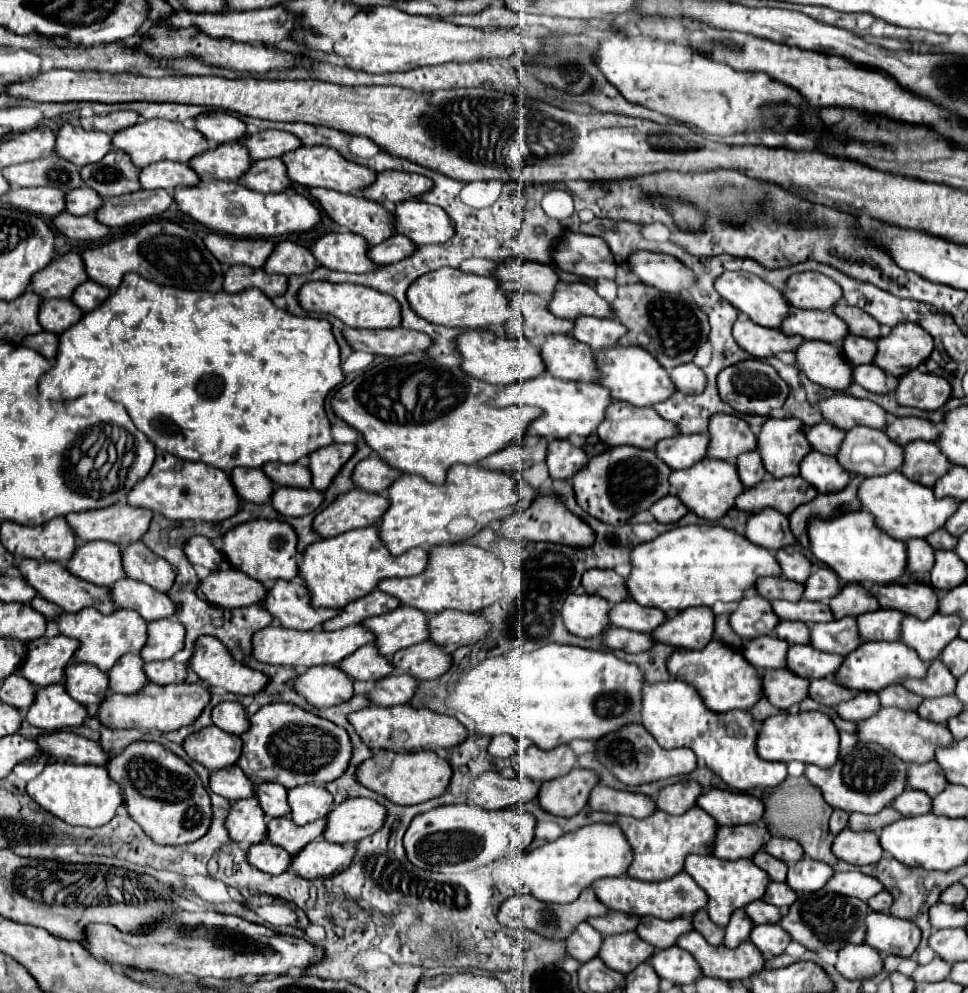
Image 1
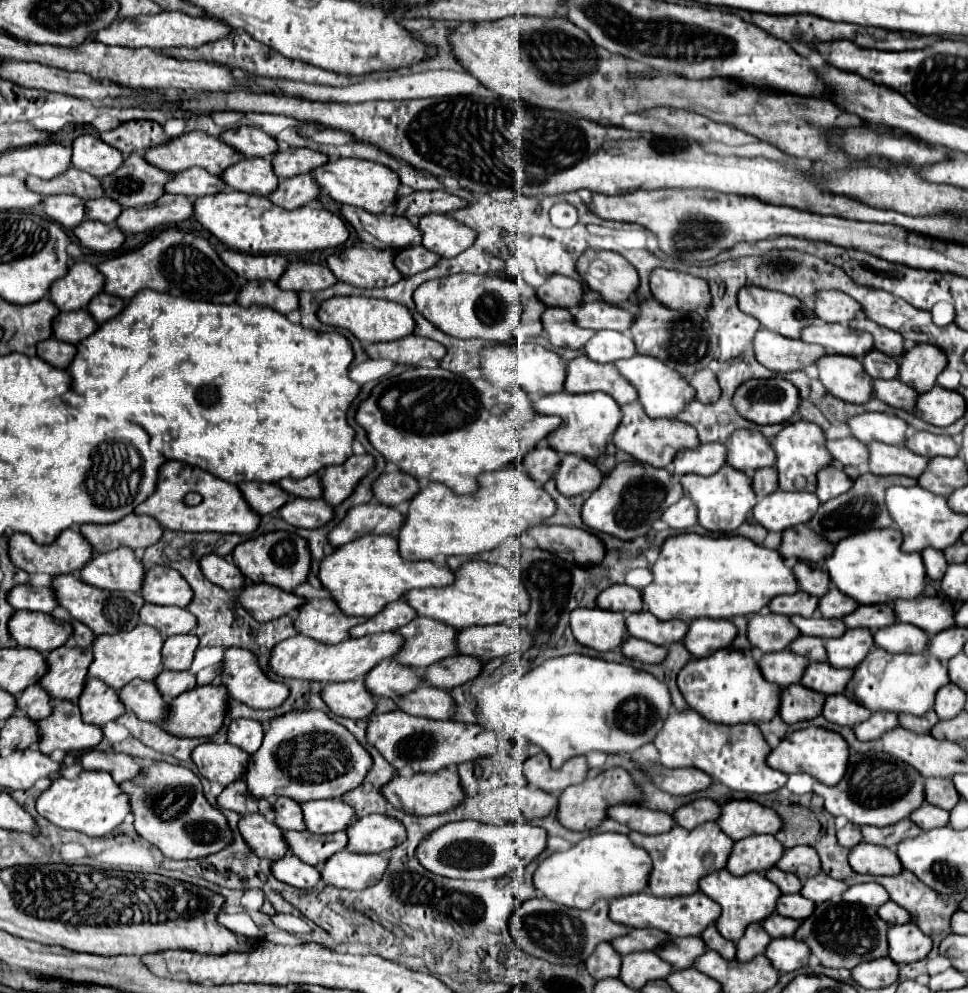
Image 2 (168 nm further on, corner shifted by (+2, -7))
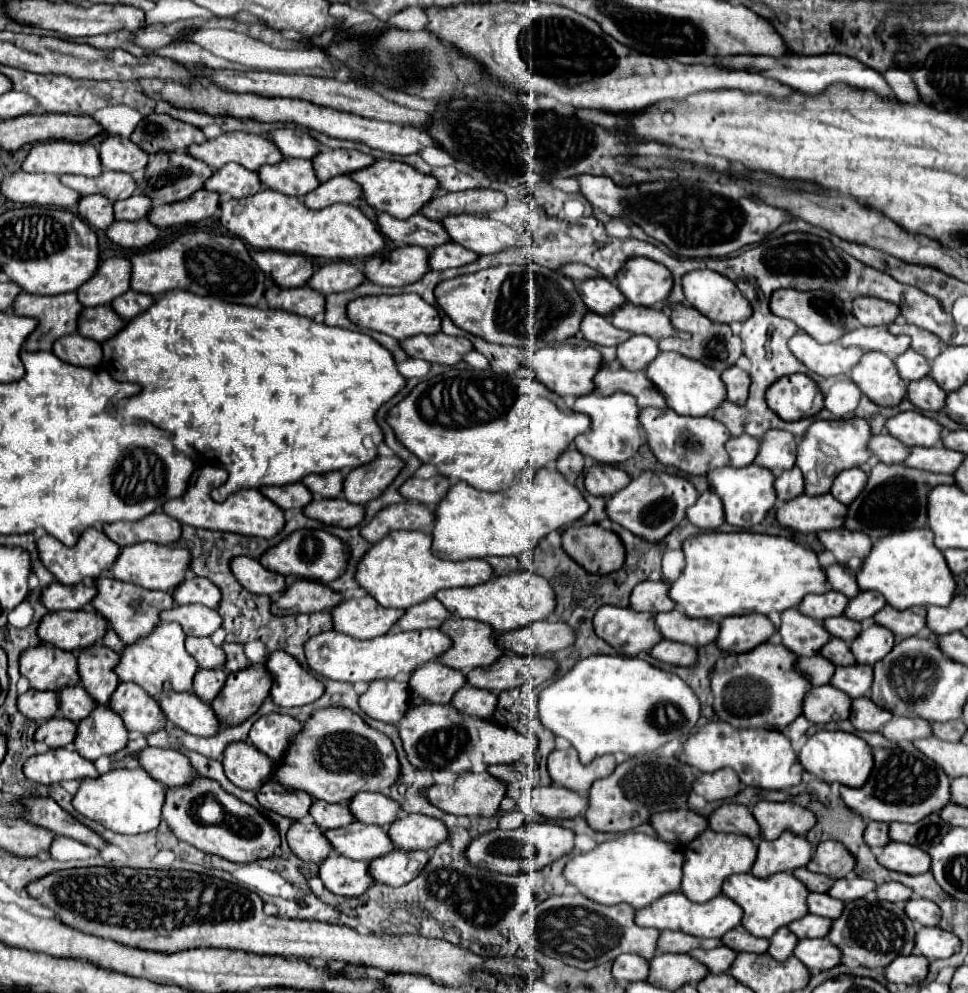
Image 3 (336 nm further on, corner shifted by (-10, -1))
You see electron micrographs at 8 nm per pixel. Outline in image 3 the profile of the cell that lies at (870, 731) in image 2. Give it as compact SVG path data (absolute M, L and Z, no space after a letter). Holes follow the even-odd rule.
M893 717L889 723L883 725L881 735L889 741L915 741L921 737L931 735L929 723L921 717Z

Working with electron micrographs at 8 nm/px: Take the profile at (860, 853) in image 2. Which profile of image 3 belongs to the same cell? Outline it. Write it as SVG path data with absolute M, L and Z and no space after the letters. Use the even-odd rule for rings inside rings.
M889 841L877 855L877 863L907 875L919 875L929 871L929 855L907 843Z

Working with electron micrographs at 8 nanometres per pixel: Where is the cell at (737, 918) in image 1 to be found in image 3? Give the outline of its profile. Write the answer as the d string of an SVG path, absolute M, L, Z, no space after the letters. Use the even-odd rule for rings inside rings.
M779 927L775 935L769 939L767 953L777 961L785 961L793 953L795 943L797 943L797 937L787 927Z

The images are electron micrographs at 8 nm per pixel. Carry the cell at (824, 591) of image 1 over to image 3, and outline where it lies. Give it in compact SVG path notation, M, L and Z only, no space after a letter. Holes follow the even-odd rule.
M859 591L857 597L849 599L847 609L845 609L845 617L855 619L855 621L863 621L867 617L873 617L883 607L885 607L885 597L881 597L881 593Z

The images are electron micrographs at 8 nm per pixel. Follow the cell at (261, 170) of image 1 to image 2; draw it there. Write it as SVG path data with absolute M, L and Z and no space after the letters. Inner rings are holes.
M297 175L293 179L281 179L277 191L269 195L269 199L283 209L299 209L301 205L309 205L321 197L321 187L311 175Z

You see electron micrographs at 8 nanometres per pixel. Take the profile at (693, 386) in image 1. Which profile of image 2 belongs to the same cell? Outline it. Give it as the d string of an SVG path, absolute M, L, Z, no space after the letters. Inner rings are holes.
M711 369L697 371L689 379L689 383L695 387L697 401L701 401L701 403L715 403L721 397L721 387L717 383L717 375Z

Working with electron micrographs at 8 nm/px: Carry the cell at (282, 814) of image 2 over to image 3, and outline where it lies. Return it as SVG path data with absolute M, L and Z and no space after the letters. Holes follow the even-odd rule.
M313 801L309 807L309 815L321 829L337 829L355 821L351 813L347 813L345 805L329 805L325 801Z

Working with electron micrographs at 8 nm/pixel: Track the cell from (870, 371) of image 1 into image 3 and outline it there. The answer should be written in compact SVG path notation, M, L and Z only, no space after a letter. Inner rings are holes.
M923 377L923 379L907 383L907 399L917 409L939 411L941 405L945 403L945 391L941 391L931 377Z

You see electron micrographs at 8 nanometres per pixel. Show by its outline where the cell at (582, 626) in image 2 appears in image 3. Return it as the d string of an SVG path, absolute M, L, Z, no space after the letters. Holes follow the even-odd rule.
M603 605L593 617L593 629L597 637L607 641L617 653L637 655L639 651L649 651L657 641L661 641L653 617L653 613L639 613L631 607ZM611 623L617 625L613 633L609 631Z

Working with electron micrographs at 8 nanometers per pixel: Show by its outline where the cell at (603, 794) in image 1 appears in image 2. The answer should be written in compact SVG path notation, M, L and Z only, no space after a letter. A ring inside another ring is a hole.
M617 805L609 807L607 815L623 825L627 825L631 831L643 833L643 835L661 835L665 831L671 831L677 823L673 815L663 813L663 811L653 811L647 807L637 807L637 805Z

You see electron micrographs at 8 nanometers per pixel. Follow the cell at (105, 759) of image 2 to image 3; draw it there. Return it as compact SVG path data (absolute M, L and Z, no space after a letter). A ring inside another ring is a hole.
M145 747L133 755L133 759L139 763L141 769L145 769L155 781L173 787L173 785L185 785L193 779L193 767L189 765L189 759L175 749L163 749L163 747Z

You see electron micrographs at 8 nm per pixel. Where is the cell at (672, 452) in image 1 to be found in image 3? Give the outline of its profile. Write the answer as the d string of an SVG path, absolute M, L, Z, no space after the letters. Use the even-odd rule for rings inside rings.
M741 435L741 437L731 437L727 441L727 455L729 455L729 465L733 467L745 467L753 463L753 457L757 455L757 445L759 441L749 437L749 435Z

